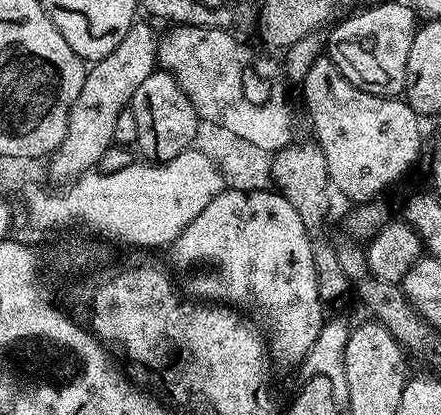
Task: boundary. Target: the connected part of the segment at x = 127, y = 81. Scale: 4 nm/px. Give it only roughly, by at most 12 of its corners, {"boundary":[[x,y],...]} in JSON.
{"boundary":[[138,20],[88,67],[53,170],[88,174],[114,145],[115,120],[158,69]]}

